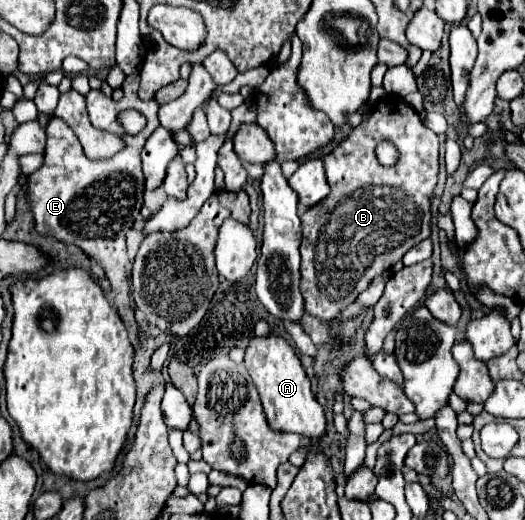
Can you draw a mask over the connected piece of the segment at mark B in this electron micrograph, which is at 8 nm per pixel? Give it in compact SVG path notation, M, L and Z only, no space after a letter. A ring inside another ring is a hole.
M388 95L374 105L370 117L352 129L336 149L320 157L326 167L330 193L300 215L300 293L304 297L304 307L312 317L320 321L336 319L348 305L356 301L356 297L370 285L374 277L388 271L410 247L430 237L430 197L438 177L438 151L438 135L422 123L414 107L410 107L402 97ZM384 139L394 143L398 149L398 161L390 167L382 165L376 157L376 145Z

